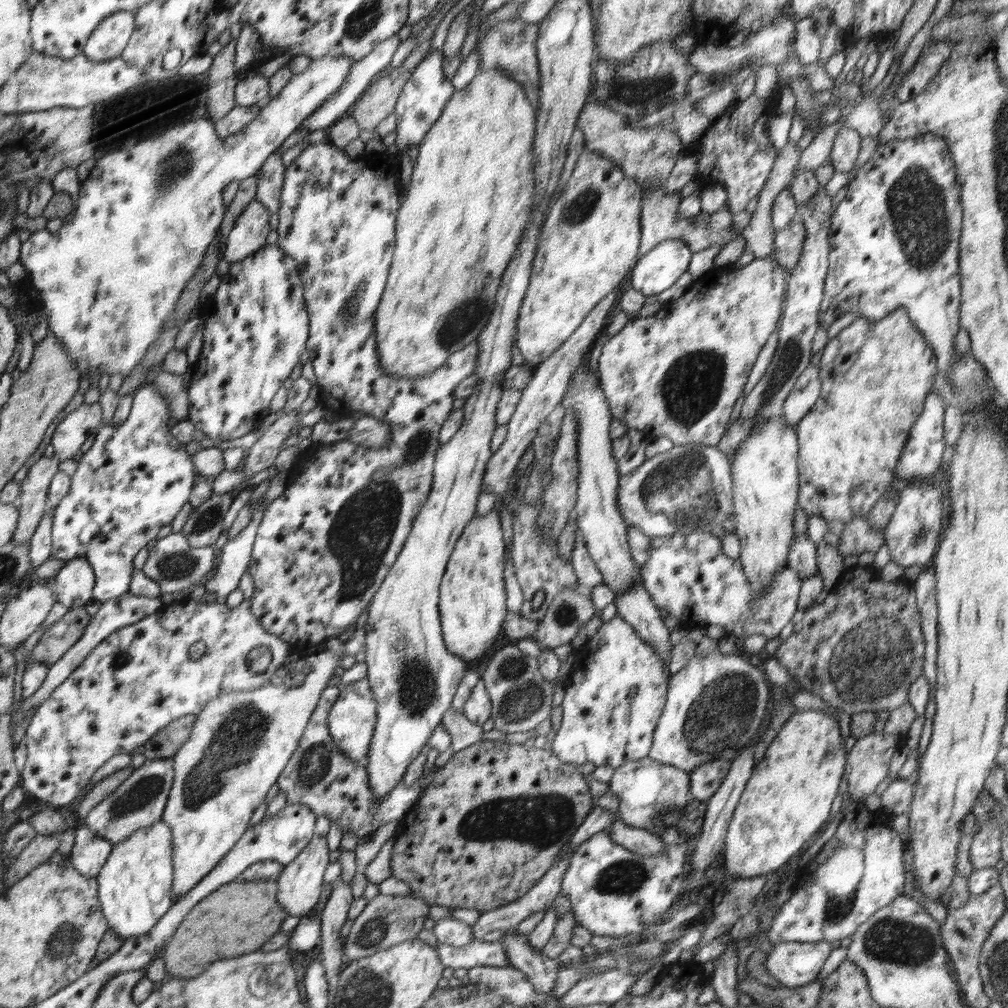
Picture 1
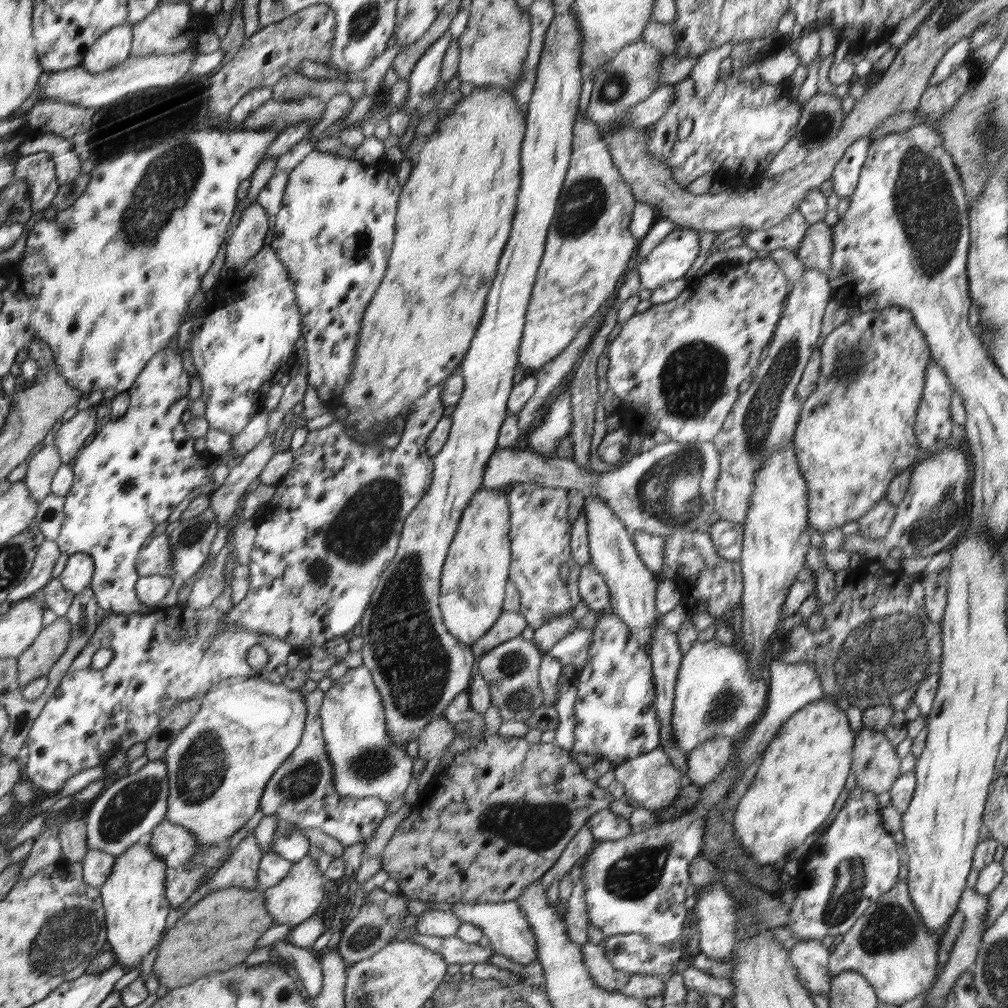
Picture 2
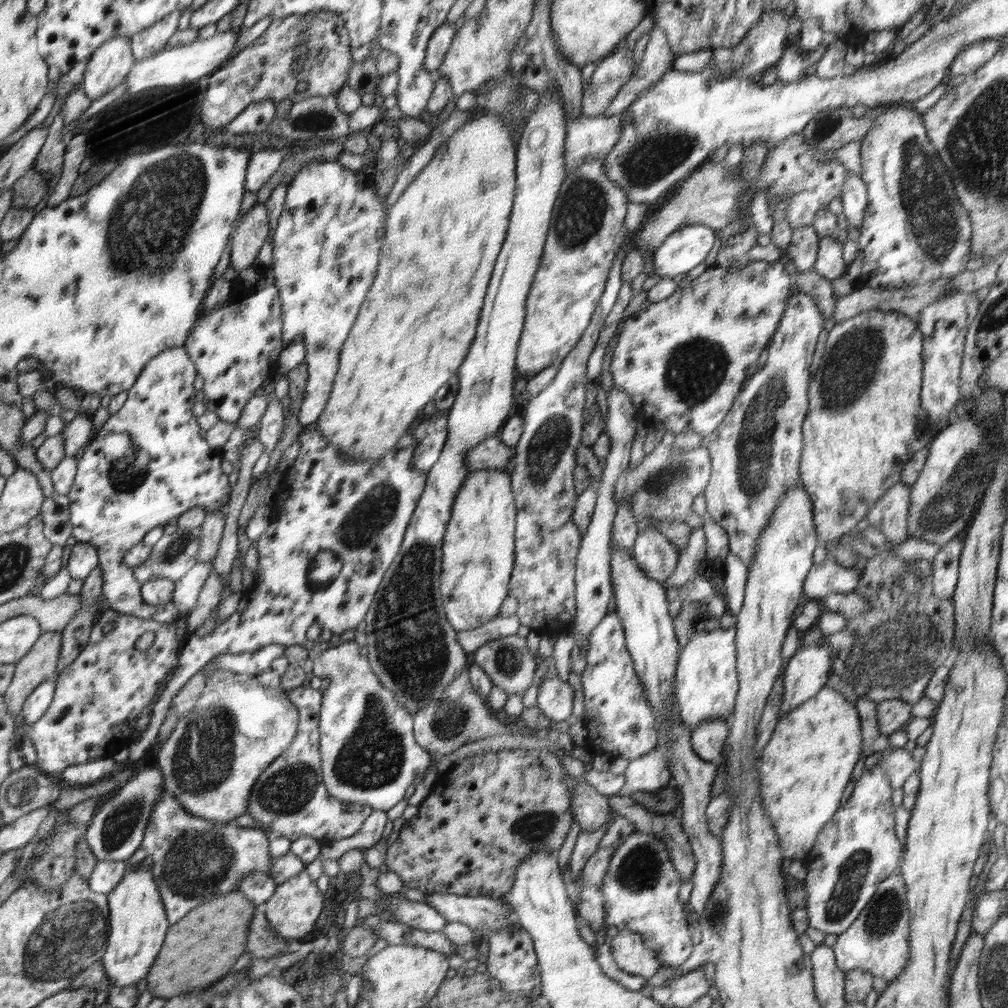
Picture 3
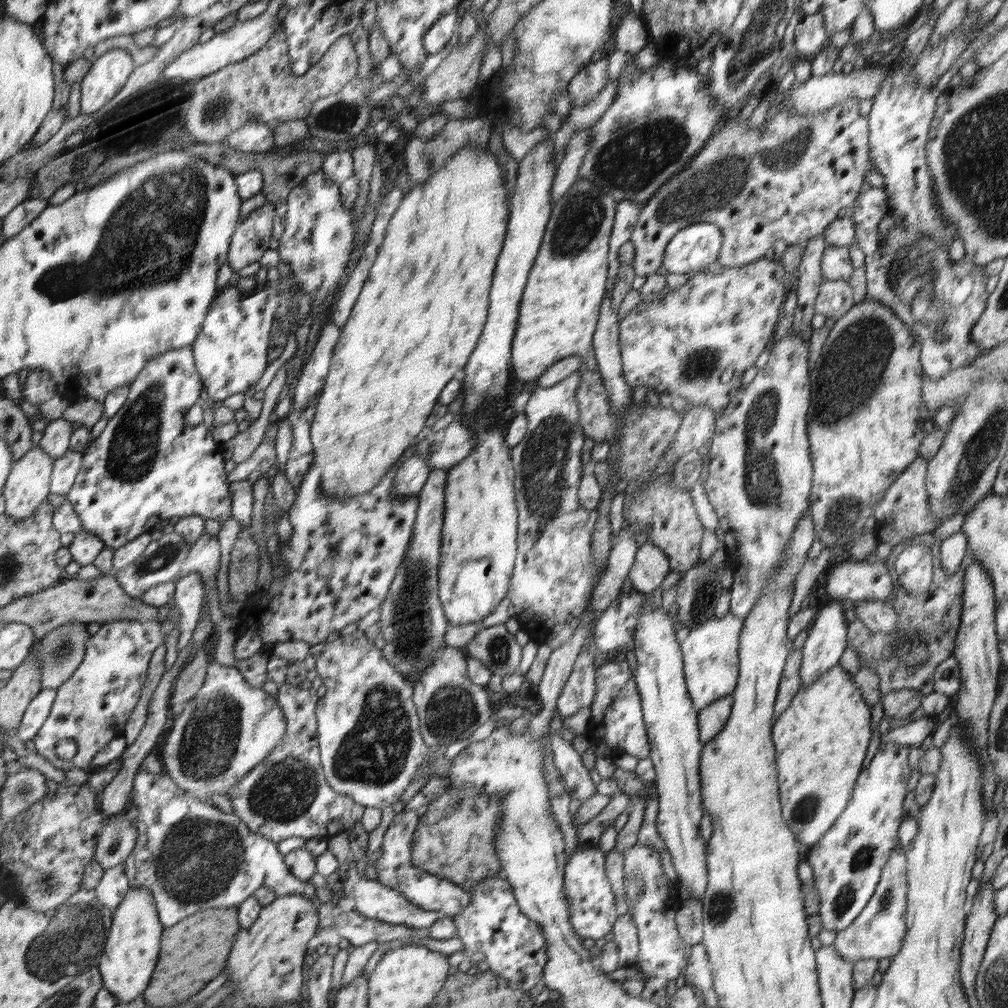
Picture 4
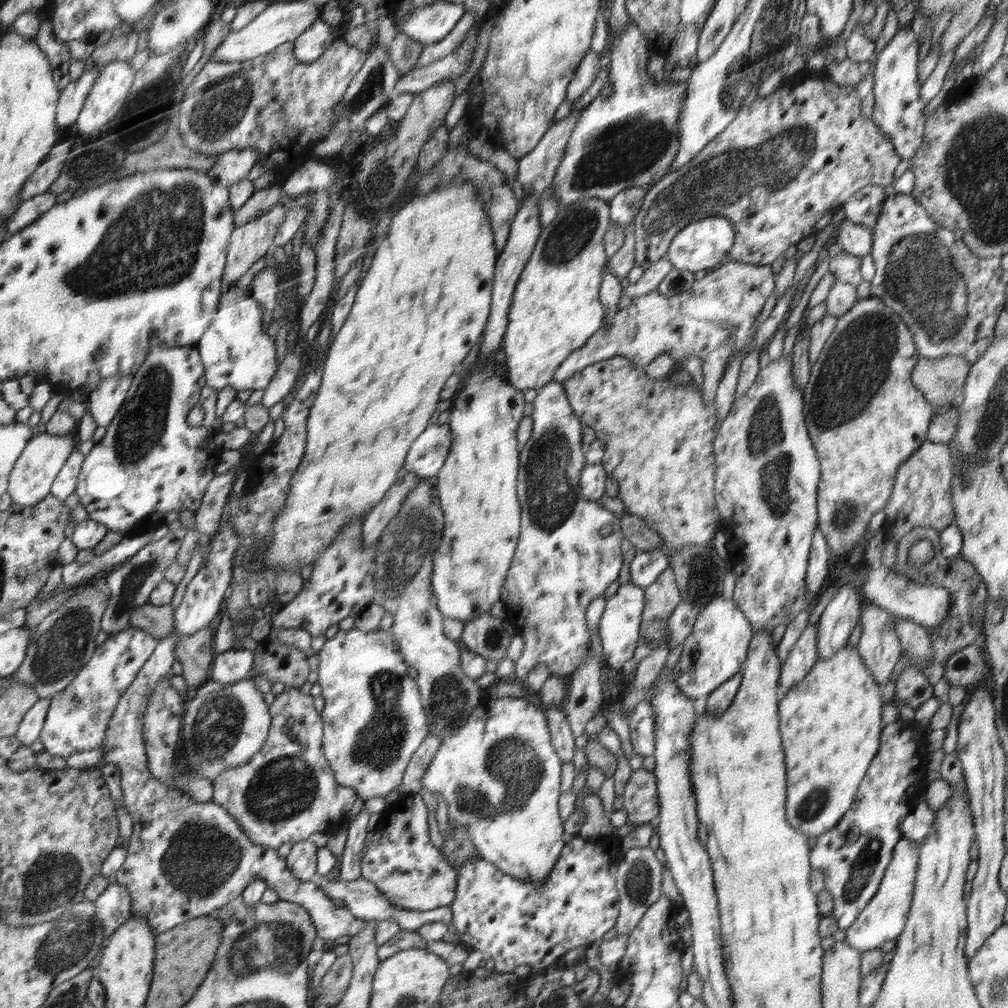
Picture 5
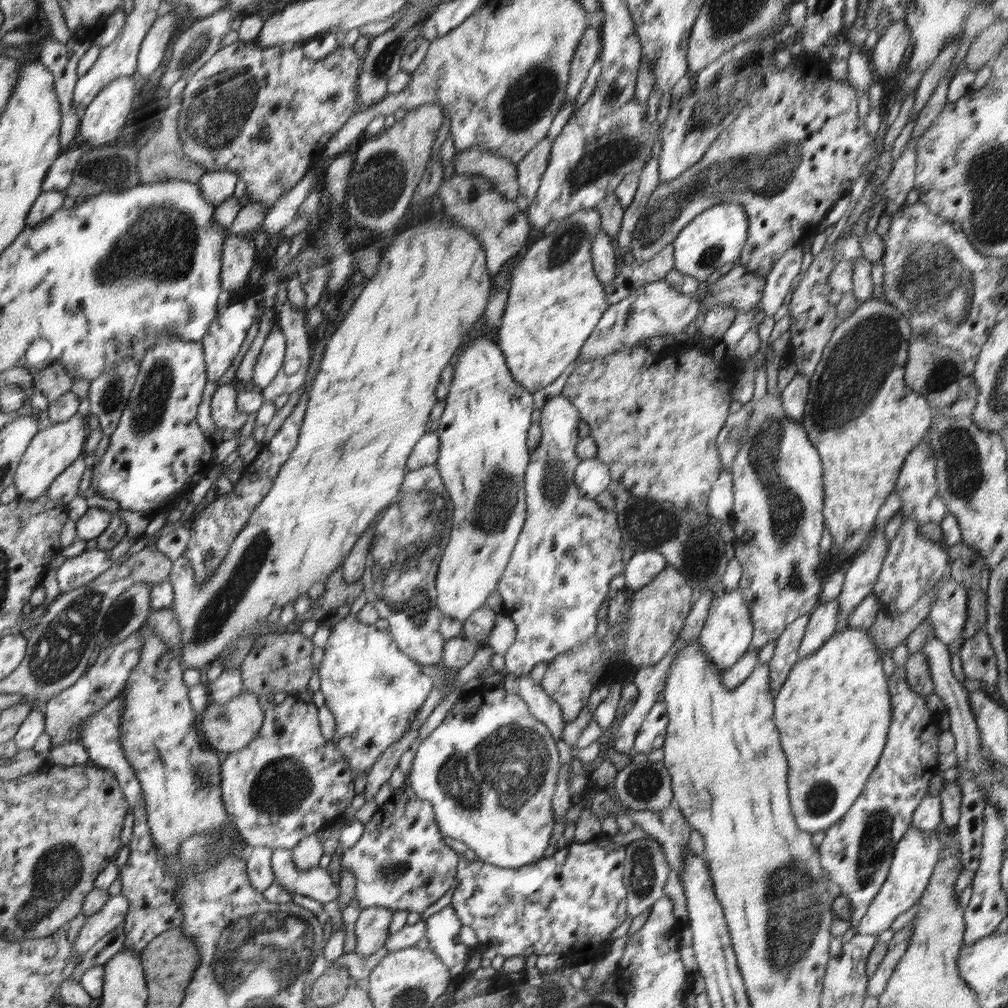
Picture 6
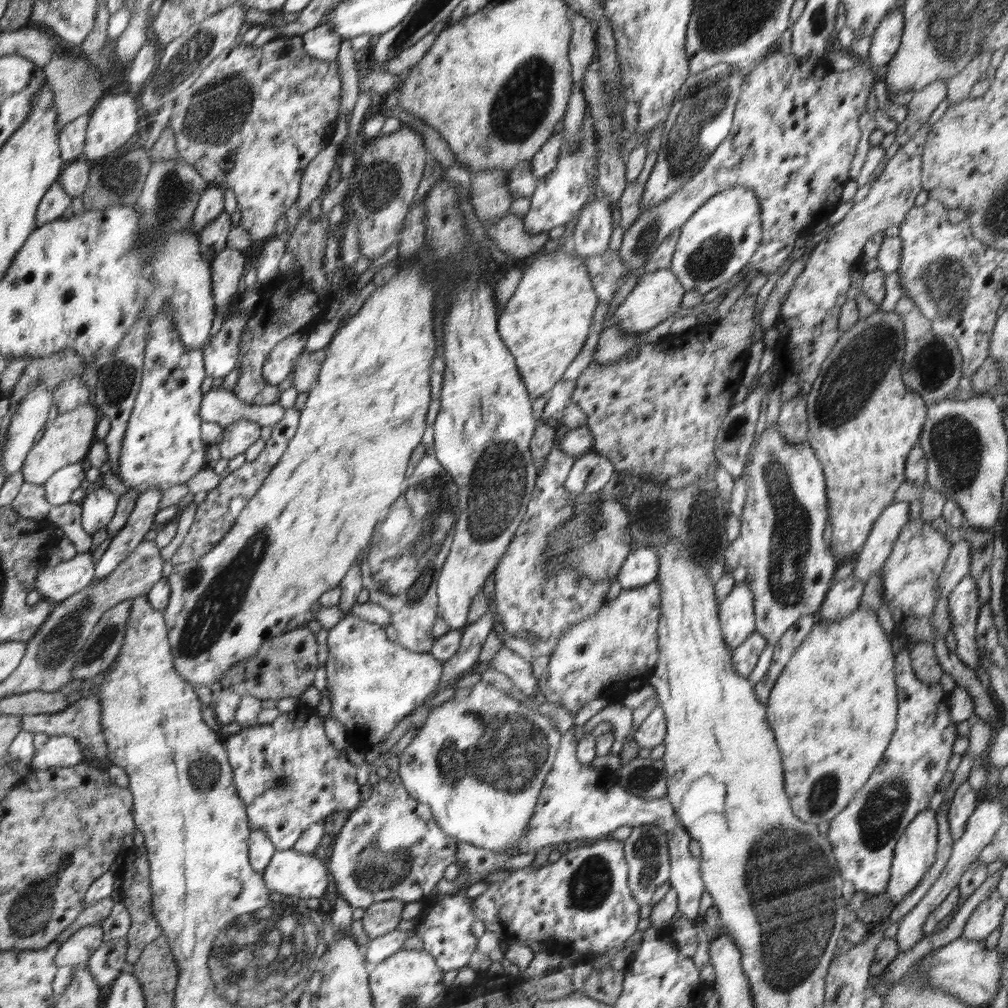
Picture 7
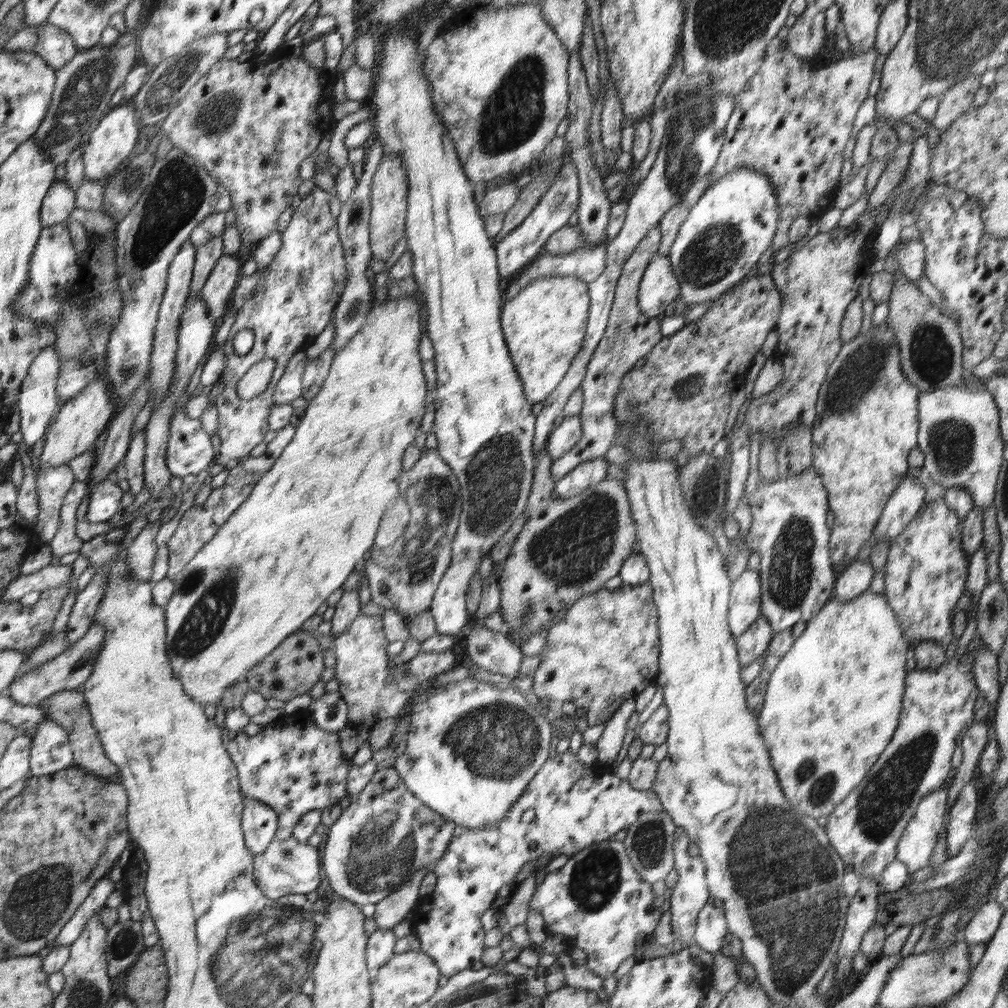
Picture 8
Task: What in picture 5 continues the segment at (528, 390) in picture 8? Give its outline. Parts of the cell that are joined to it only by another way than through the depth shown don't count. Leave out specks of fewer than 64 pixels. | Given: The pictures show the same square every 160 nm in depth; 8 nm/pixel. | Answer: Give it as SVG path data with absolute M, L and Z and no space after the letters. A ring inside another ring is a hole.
M579 198L570 206L561 207L555 219L541 228L534 251L516 284L505 332L504 352L508 366L508 382L512 387L523 390L541 390L550 384L556 368L569 354L586 344L586 341L601 328L606 309L599 300L604 265L609 260L604 248L604 235L609 229L609 201L599 198Z

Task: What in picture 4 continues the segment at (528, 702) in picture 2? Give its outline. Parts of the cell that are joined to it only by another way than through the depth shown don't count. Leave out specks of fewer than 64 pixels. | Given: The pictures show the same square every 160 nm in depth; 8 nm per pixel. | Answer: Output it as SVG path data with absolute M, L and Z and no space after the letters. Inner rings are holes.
M506 624L480 628L477 636L467 644L468 656L486 665L491 674L508 676L519 672L522 647L515 635L509 633Z

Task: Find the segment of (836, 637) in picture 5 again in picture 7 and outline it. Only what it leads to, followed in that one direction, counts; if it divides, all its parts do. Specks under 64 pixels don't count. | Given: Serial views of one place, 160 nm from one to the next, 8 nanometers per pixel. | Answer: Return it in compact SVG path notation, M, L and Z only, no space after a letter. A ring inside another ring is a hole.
M909 502L891 503L880 514L872 527L864 546L855 559L853 575L860 582L867 583L870 576L883 567L894 543L902 530L909 522Z

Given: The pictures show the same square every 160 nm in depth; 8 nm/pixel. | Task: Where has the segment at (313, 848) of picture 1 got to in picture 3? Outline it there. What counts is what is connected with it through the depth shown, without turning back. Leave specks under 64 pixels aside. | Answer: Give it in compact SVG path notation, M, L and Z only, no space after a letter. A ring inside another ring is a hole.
M304 869L299 875L289 878L286 882L277 886L274 894L264 903L266 907L265 917L270 923L273 933L290 942L299 942L305 934L308 934L322 912L322 894L316 888L316 881Z

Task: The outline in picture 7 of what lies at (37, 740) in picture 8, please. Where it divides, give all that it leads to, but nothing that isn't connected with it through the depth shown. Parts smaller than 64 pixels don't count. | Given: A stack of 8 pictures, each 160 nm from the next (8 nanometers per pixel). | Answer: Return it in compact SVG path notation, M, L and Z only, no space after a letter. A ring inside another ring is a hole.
M65 735L48 736L48 741L39 750L35 750L31 761L31 770L48 770L48 768L62 768L75 766L82 762L82 752L78 741Z

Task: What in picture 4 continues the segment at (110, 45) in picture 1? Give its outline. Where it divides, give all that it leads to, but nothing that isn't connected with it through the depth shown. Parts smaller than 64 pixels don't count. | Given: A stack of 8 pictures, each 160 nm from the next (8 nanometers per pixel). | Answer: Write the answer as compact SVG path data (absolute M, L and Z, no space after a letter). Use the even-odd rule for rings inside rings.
M124 50L107 51L81 78L80 113L93 115L120 92L136 67Z

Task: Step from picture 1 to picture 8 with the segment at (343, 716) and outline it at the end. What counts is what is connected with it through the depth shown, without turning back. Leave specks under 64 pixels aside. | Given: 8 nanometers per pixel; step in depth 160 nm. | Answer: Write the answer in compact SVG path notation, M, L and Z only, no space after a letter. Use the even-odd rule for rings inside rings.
M358 615L348 628L336 638L333 645L336 648L336 665L334 677L338 680L339 695L348 705L348 727L358 730L368 720L374 724L382 719L401 717L410 699L426 687L442 672L453 668L456 656L451 650L446 652L422 652L401 665L396 665L392 674L388 672L388 656L386 656L386 638L382 634L380 615Z

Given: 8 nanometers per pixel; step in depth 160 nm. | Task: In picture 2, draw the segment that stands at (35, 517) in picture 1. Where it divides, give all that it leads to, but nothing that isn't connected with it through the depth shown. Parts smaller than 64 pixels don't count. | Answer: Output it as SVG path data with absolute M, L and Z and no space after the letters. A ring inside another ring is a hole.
M56 445L43 447L27 462L27 476L21 481L36 502L42 502L50 494L52 479L61 464Z

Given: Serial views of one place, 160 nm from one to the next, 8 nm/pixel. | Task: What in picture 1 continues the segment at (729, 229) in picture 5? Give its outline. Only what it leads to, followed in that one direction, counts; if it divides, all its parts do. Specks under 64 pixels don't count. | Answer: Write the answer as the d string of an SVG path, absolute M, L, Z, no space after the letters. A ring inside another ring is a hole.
M682 239L660 242L650 253L644 254L635 262L628 286L640 291L645 297L653 294L658 295L673 286L680 279L680 276L689 270L692 255L690 247Z

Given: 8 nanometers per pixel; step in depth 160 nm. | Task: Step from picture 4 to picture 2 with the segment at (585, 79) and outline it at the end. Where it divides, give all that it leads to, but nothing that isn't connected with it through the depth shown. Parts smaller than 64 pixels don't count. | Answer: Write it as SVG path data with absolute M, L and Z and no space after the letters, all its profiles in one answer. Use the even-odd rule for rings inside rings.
M642 40L620 50L592 76L593 89L587 108L588 118L597 123L606 122L626 114L633 106L646 100L646 97L657 89L662 59L663 53L658 48Z

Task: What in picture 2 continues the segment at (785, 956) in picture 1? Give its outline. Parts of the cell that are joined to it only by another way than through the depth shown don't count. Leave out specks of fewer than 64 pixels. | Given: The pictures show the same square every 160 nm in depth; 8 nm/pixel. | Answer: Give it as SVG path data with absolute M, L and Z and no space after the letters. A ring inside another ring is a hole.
M819 939L799 940L789 951L788 962L796 969L797 979L810 993L820 993L830 998L831 976L828 975L829 956L832 948L826 948Z

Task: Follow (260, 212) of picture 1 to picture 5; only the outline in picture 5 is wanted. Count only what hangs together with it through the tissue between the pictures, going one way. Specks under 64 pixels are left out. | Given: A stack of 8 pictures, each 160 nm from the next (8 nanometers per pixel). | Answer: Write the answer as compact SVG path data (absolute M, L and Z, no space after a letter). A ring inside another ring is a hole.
M278 202L262 216L237 228L232 233L224 281L236 284L236 280L266 254L268 246L275 240L275 234L284 221L286 207Z

